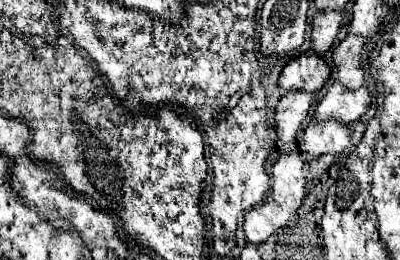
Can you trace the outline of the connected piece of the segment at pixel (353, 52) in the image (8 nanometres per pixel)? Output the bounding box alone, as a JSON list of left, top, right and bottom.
[333,35,365,89]

